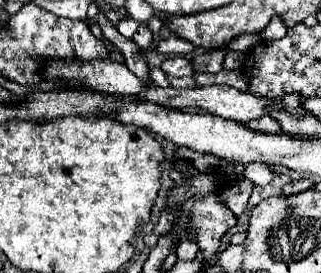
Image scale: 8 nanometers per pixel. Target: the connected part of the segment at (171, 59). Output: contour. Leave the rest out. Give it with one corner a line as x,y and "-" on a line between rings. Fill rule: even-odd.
167,56
161,64
161,70
167,76
193,76
193,64
185,56

